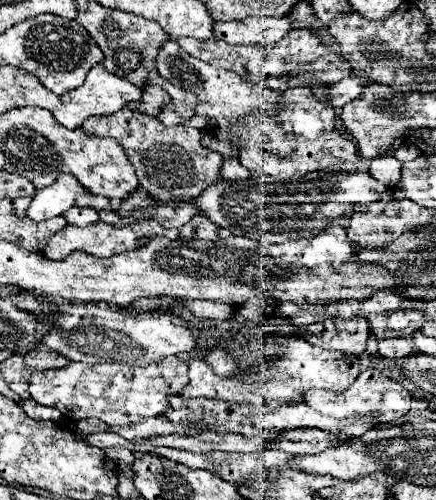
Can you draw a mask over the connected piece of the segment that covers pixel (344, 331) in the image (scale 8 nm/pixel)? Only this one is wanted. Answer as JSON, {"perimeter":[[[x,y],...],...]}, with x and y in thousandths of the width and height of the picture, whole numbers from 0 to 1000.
{"perimeter":[[[814,634],[805,642],[775,642],[787,640],[782,636],[759,638],[700,652],[683,668],[670,670],[700,672],[732,666],[732,670],[704,670],[700,682],[736,698],[768,698],[796,710],[828,710],[846,678],[846,646],[828,634]]]}

